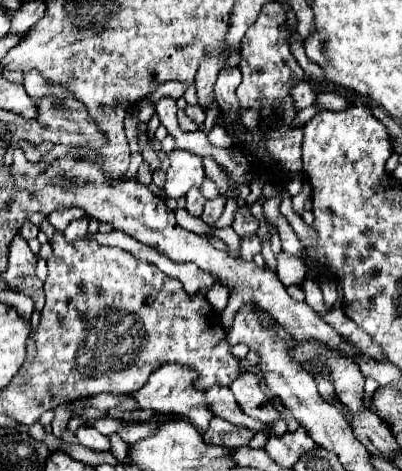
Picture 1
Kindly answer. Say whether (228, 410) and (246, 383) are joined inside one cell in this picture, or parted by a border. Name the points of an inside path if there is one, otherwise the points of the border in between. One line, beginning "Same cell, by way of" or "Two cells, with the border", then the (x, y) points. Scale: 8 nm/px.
Two cells, with the border (229, 387), (234, 394), (239, 408), (247, 416), (256, 418), (256, 421), (264, 422), (264, 425), (268, 425), (271, 428)

